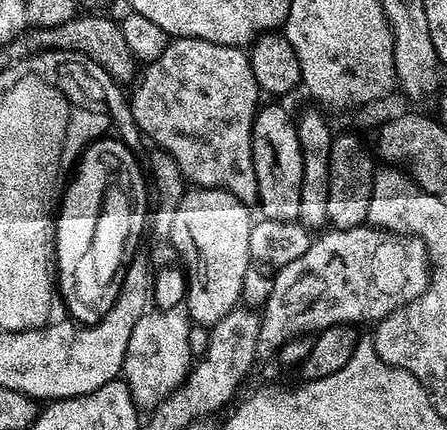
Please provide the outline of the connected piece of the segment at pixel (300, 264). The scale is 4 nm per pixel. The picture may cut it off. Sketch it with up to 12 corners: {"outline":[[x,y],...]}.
{"outline":[[326,229],[278,268],[259,356],[373,324],[430,284],[424,241]]}

